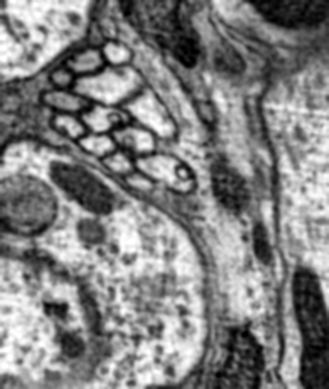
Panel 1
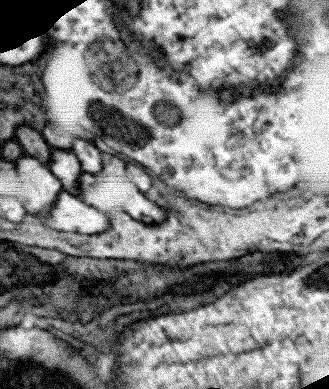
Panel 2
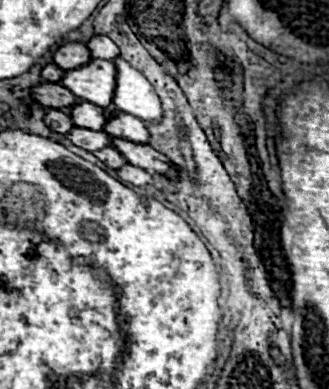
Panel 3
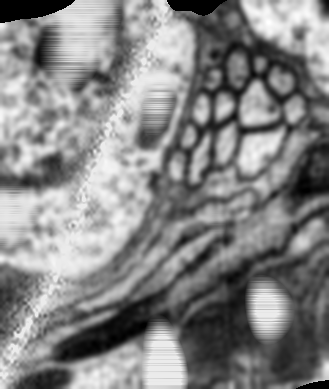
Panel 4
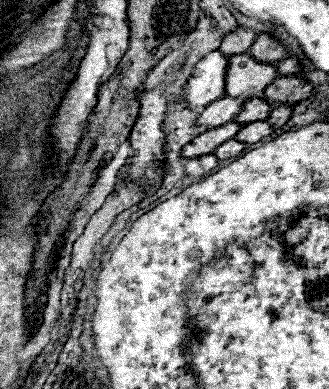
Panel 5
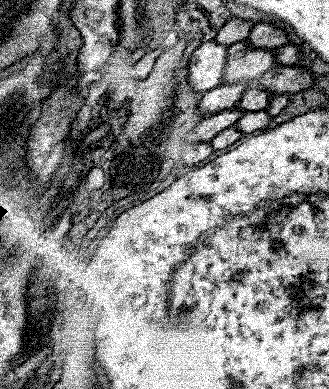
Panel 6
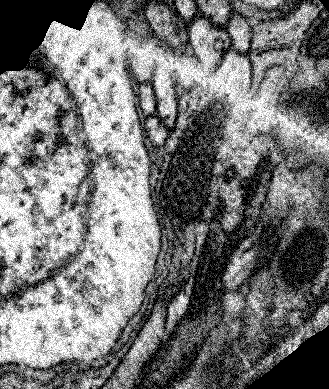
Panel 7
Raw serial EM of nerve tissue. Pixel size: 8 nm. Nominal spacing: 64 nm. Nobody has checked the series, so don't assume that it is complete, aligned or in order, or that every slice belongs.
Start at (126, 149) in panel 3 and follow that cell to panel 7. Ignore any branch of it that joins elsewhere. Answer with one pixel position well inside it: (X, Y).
(163, 90)

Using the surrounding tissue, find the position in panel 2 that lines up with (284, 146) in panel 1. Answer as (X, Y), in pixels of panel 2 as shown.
(174, 324)

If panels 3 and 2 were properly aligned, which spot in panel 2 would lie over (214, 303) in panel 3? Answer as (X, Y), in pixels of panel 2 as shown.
(284, 192)

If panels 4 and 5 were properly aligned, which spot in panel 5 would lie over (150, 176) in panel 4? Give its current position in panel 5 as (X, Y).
(193, 198)

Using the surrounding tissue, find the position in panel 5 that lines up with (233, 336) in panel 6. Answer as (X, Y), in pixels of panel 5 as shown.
(241, 343)

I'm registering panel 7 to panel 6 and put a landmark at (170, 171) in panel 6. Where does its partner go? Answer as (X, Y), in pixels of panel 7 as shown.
(158, 169)

